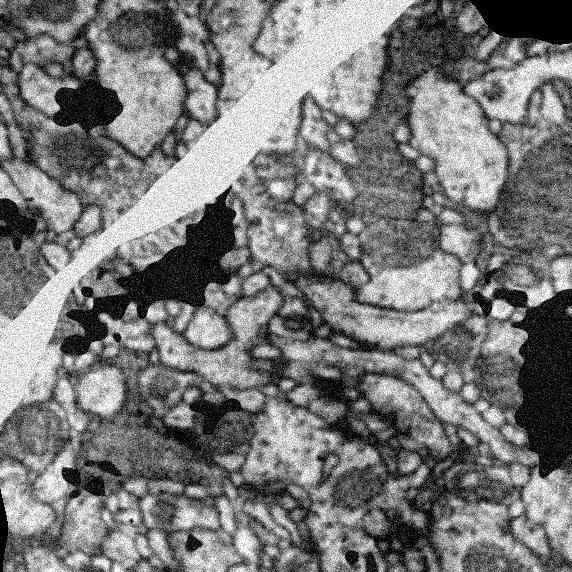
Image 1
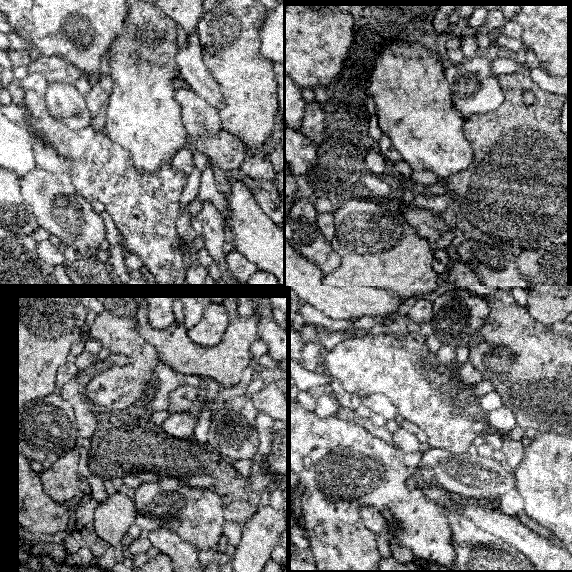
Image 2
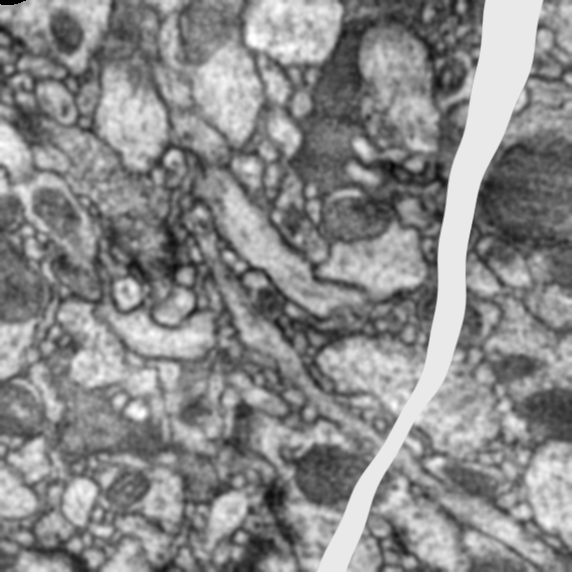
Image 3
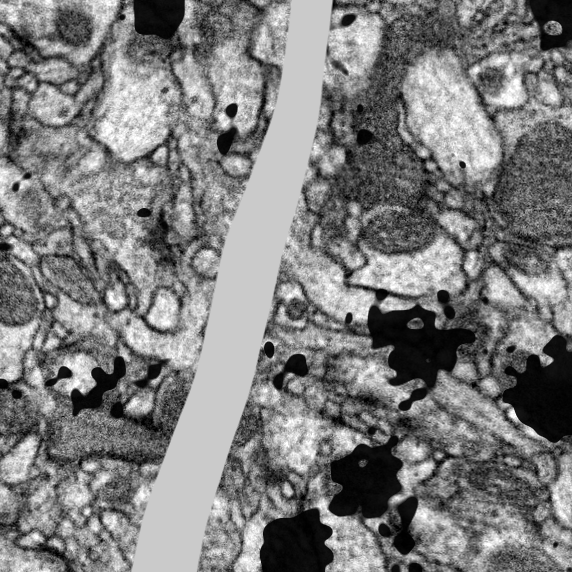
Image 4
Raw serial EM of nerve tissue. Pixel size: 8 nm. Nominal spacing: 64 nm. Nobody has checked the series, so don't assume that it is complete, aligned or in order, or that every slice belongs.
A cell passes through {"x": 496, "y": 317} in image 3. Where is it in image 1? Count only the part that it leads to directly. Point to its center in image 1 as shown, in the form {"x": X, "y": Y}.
{"x": 461, "y": 348}

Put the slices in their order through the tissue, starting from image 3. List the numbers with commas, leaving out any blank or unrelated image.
3, 2, 4, 1

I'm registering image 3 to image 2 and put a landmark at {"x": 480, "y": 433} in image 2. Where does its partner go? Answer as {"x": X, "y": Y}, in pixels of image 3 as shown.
{"x": 488, "y": 441}

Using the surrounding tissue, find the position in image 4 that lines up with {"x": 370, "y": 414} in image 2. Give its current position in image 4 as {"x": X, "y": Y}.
{"x": 374, "y": 419}

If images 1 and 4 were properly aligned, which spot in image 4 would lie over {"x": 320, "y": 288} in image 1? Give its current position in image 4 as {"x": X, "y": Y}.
{"x": 318, "y": 274}

